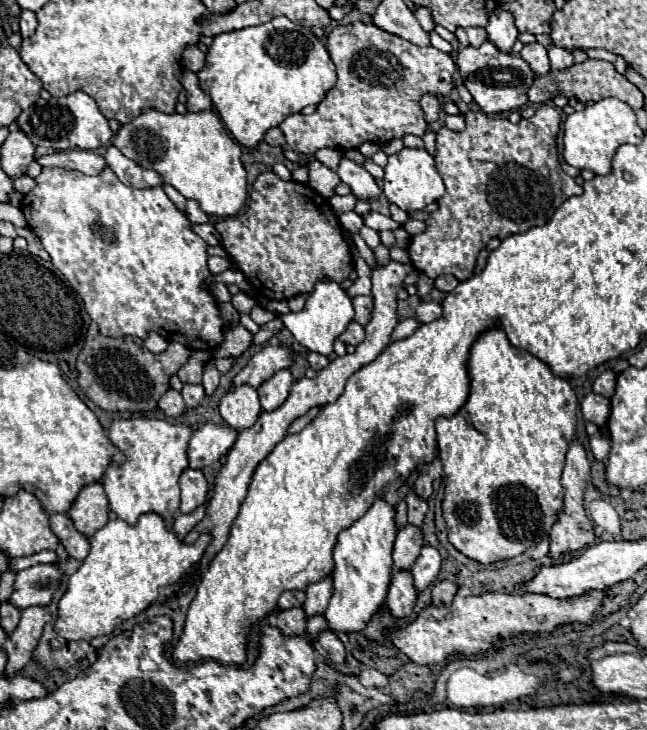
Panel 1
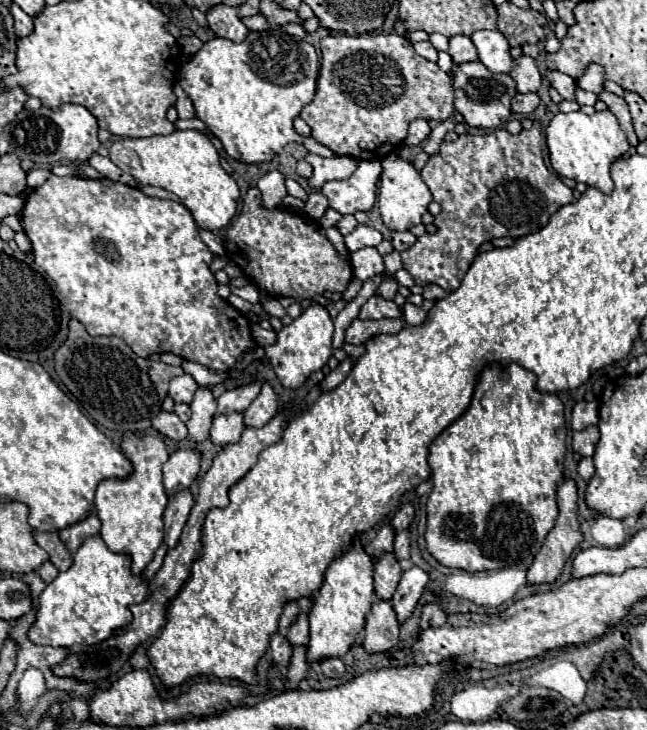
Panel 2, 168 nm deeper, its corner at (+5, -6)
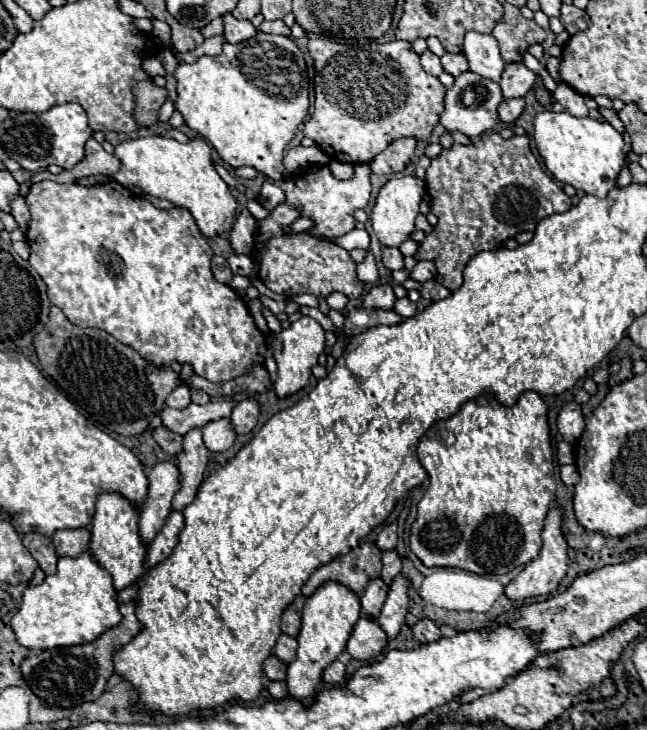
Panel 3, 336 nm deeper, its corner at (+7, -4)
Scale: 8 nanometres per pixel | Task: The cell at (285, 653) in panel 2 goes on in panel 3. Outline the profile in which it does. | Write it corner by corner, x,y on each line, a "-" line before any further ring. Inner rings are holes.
269,657
265,661
265,665
263,665
263,673
271,681
283,681
285,679
285,671
287,671
287,665
283,665
277,657

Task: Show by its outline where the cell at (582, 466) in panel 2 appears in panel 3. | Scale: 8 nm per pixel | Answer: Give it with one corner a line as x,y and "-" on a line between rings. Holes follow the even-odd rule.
574,464
562,465
560,467
560,477
564,484
570,487
577,484
579,480
579,473

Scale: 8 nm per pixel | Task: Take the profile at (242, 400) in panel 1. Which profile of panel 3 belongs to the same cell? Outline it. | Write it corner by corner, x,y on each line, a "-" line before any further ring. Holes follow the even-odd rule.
217,419
207,423
203,429
203,443
209,451
221,453
227,451
235,443
235,431
229,423
229,419

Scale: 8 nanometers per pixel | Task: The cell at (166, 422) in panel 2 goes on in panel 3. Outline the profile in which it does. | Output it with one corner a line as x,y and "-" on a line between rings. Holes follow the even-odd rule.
157,427
157,429
153,431
153,439
155,439
157,445
159,445
165,453
169,453
169,455
177,455
177,453
181,451
183,437
177,435
177,433
171,433
171,431
165,429
165,427

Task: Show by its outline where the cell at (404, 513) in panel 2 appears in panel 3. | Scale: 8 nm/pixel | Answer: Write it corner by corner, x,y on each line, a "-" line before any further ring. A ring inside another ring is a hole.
395,523
385,525
383,531
377,535
375,545
377,545
381,551
391,551
391,549
395,549
395,545
397,545
397,525
395,525

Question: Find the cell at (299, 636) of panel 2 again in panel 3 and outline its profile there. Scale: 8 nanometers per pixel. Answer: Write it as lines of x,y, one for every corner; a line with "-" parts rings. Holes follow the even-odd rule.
281,635
277,639
273,655
277,655
277,659
281,659
285,665
289,665
295,659
295,651
297,651
297,641
289,635

